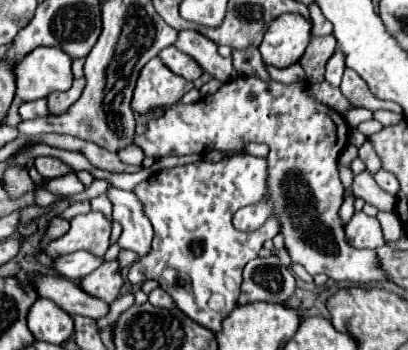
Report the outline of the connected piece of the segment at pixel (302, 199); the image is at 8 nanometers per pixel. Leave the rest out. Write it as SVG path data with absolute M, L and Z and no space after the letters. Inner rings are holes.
M237 77L197 103L177 103L163 115L149 119L147 129L133 135L133 145L141 147L147 157L205 155L213 149L225 153L225 157L235 157L245 153L247 143L269 145L267 185L273 201L235 211L235 229L257 231L269 213L277 211L285 231L285 249L293 263L301 263L309 275L325 273L337 283L347 281L355 285L389 281L389 275L377 267L375 251L353 249L345 243L343 227L337 217L343 203L337 157L347 145L347 137L347 121L337 115L337 111L311 99L307 83L283 85L277 81L265 83L255 77ZM249 93L255 93L255 99L249 99Z

